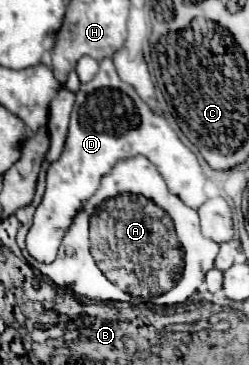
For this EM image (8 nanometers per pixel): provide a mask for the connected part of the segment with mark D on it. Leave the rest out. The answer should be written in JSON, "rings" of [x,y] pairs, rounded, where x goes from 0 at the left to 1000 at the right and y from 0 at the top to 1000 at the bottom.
{"rings":[[[414,162],[390,205],[357,227],[333,227],[309,249],[269,392],[245,430],[197,452],[189,523],[141,578],[133,622],[108,638],[108,688],[149,715],[205,721],[293,595],[325,584],[357,540],[373,540],[398,518],[406,485],[438,474],[470,441],[502,441],[542,425],[582,425],[606,447],[622,447],[631,463],[647,463],[679,518],[719,534],[743,562],[799,573],[823,556],[831,490],[783,419],[727,392],[663,321],[614,310],[598,288],[558,271],[534,238],[478,216],[454,167]]]}

